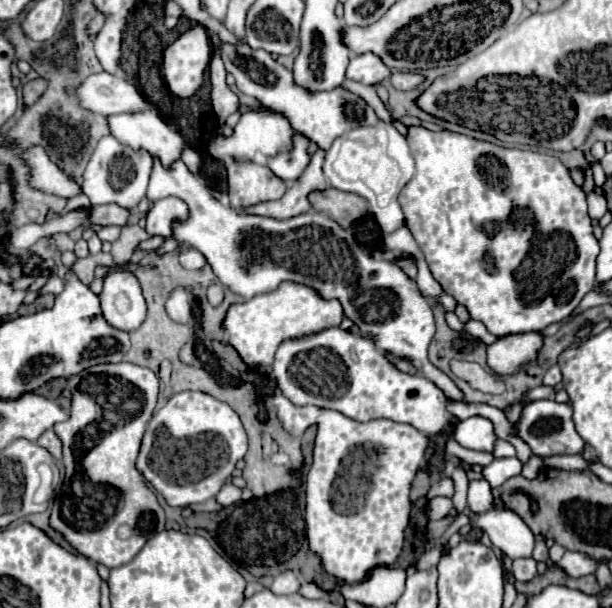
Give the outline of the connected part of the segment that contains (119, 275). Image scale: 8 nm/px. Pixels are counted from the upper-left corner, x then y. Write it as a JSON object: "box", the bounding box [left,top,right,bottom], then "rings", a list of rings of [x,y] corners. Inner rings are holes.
{"box":[99,270,147,332],"rings":[[[115,270],[105,276],[99,302],[103,318],[113,328],[125,332],[137,330],[147,314],[141,284],[137,282],[137,276],[127,270]]]}

